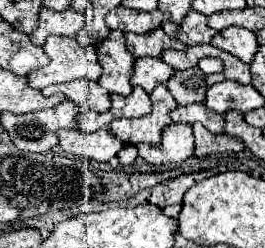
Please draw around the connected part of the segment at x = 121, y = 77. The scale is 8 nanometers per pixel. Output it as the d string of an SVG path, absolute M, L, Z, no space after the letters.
M110 31L110 35L98 43L98 61L102 65L102 75L98 79L98 83L110 93L110 109L112 106L111 95L130 95L132 93L132 85L130 85L130 77L134 71L134 57L128 53L126 43L124 43L124 33L122 31Z

